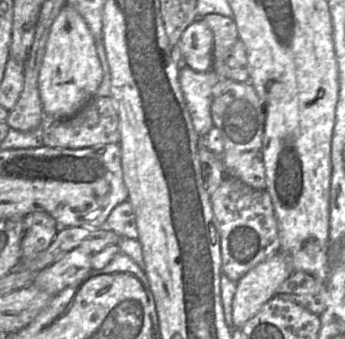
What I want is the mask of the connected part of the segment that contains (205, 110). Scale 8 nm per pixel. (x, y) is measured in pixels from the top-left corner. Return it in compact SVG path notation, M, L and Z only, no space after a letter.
M187 65L179 71L179 83L193 127L202 138L213 128L211 117L212 89L219 75L212 69L197 72Z

